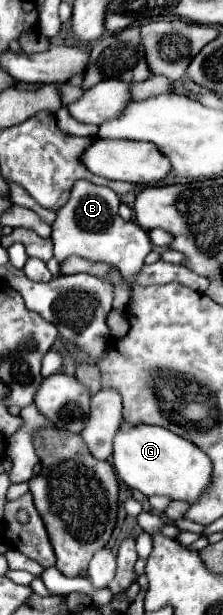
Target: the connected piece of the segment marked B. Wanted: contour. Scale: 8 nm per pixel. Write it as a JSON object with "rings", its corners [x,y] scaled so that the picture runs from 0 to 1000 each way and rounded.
{"rings":[[[381,293],[345,296],[300,332],[256,341],[256,358],[238,361],[229,390],[247,397],[247,423],[283,426],[300,416],[372,416],[390,423],[480,426],[534,436],[543,452],[570,462],[596,462],[632,442],[632,433],[650,429],[650,416],[677,410],[677,390],[659,374],[605,361],[561,361],[525,348],[525,338],[534,319],[507,309]]]}

